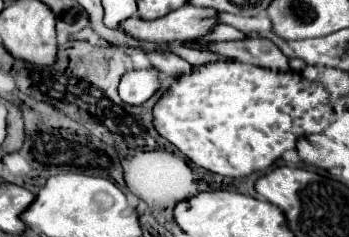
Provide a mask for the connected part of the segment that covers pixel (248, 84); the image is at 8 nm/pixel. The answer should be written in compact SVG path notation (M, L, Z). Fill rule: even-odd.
M235 61L229 65L213 63L195 67L191 75L181 77L161 95L159 103L153 107L153 117L157 131L195 165L225 177L245 177L253 171L267 169L287 149L293 149L299 137L323 133L331 121L331 107L327 91L321 85L305 81L299 73L275 73Z

